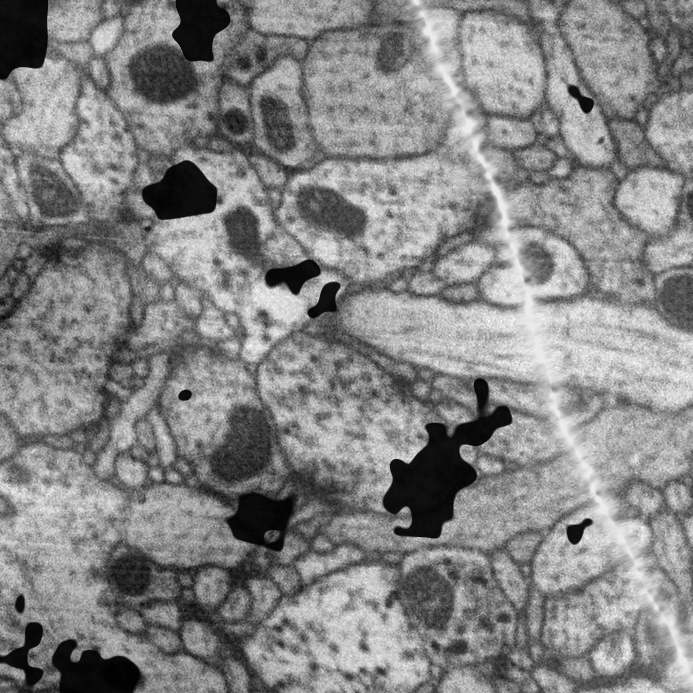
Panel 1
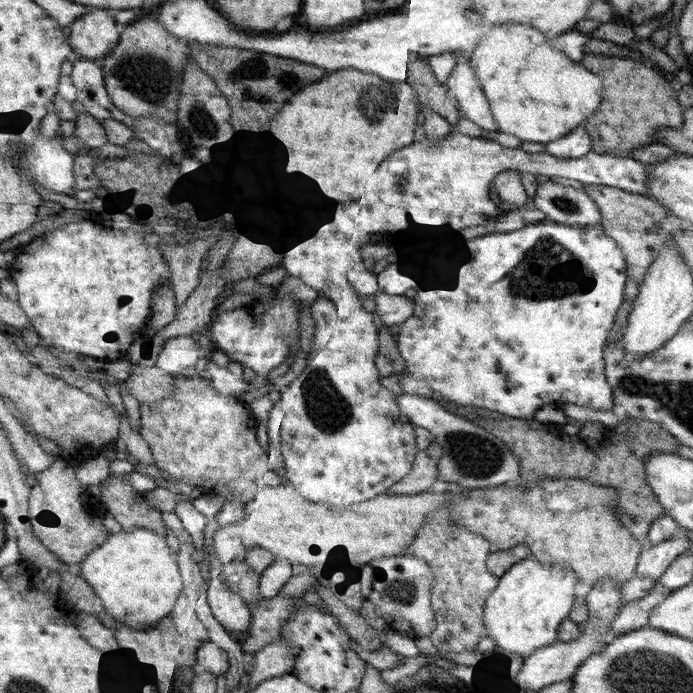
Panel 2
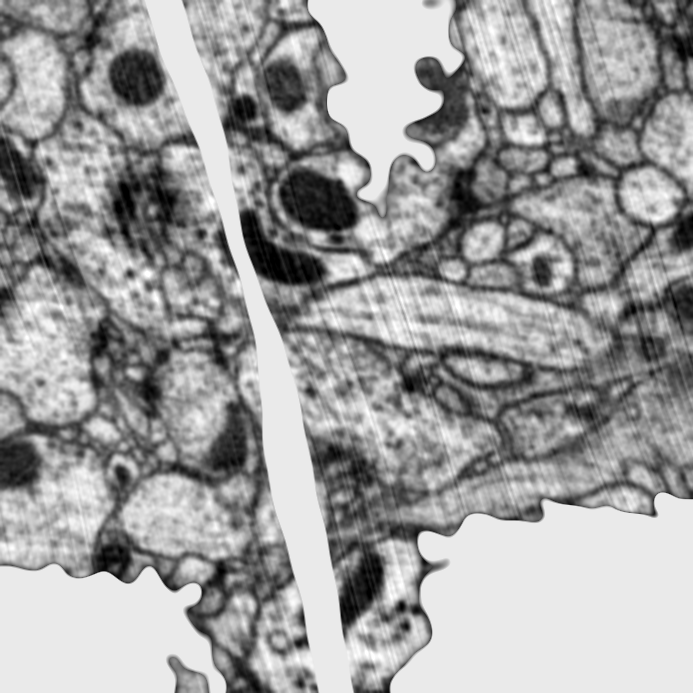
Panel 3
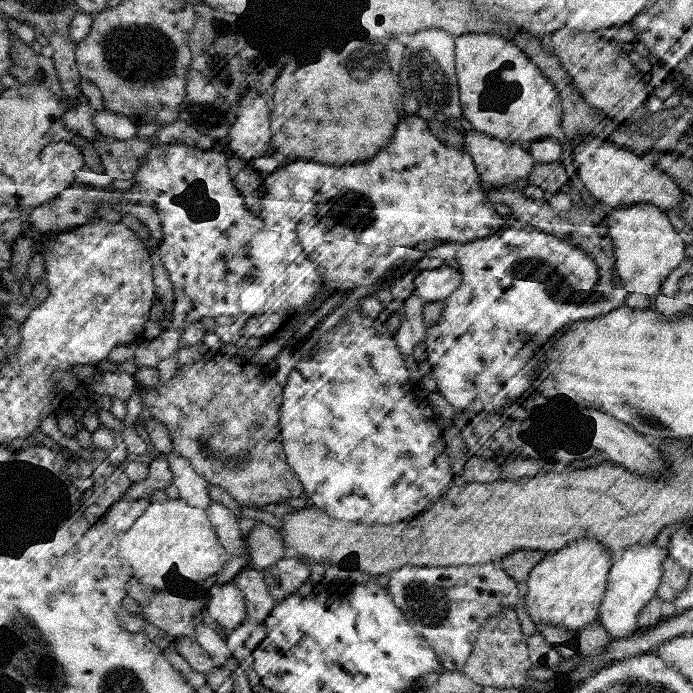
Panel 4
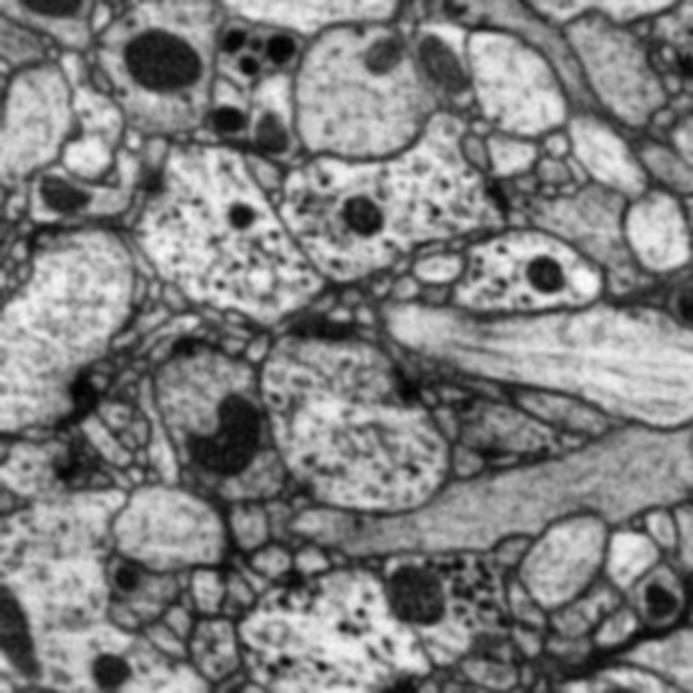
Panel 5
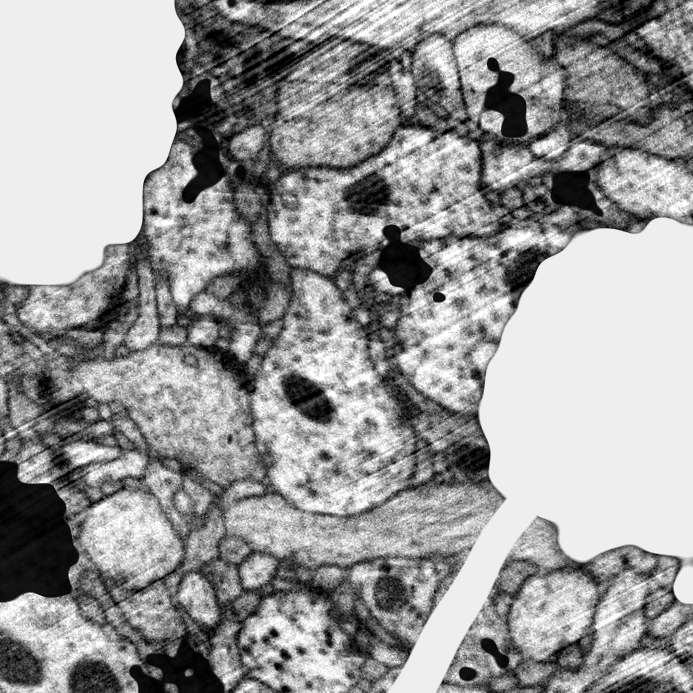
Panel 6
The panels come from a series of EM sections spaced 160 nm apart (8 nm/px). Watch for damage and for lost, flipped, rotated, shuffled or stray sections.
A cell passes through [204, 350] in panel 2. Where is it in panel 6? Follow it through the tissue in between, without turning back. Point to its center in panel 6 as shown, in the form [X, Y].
[145, 332]

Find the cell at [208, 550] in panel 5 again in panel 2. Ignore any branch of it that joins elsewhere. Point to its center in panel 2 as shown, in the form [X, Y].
[135, 574]

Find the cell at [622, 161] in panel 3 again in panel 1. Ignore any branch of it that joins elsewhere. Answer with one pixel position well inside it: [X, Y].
[633, 148]

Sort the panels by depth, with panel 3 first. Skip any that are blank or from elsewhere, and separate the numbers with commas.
3, 1, 5, 4, 6, 2

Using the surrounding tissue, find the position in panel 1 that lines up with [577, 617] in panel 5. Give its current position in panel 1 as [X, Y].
[580, 625]

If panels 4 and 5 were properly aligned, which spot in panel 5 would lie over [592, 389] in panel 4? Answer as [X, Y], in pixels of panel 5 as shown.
[575, 385]

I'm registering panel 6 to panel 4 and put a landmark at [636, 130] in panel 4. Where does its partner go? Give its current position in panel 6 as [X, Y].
[637, 123]

